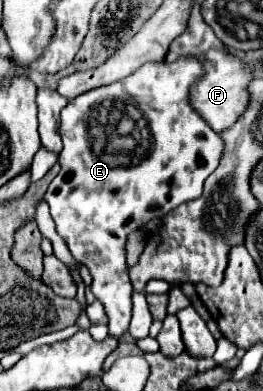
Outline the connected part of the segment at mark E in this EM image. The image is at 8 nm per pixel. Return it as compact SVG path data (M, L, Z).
M183 56L175 62L147 62L119 82L77 96L61 112L61 172L43 198L51 208L57 234L65 240L73 258L89 268L93 276L91 292L105 308L109 336L113 338L121 338L131 320L133 286L125 260L127 236L149 220L163 218L179 204L201 196L205 178L219 166L225 144L189 104L189 90L203 74L203 62L197 56Z

